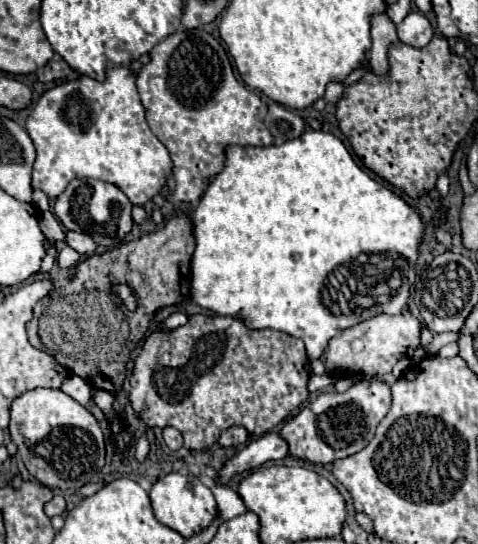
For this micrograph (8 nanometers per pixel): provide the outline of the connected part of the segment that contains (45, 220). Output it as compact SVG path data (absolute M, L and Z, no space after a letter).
M49 210L41 214L39 225L42 227L42 233L48 241L60 241L60 239L66 237L62 227L60 227L61 224Z

